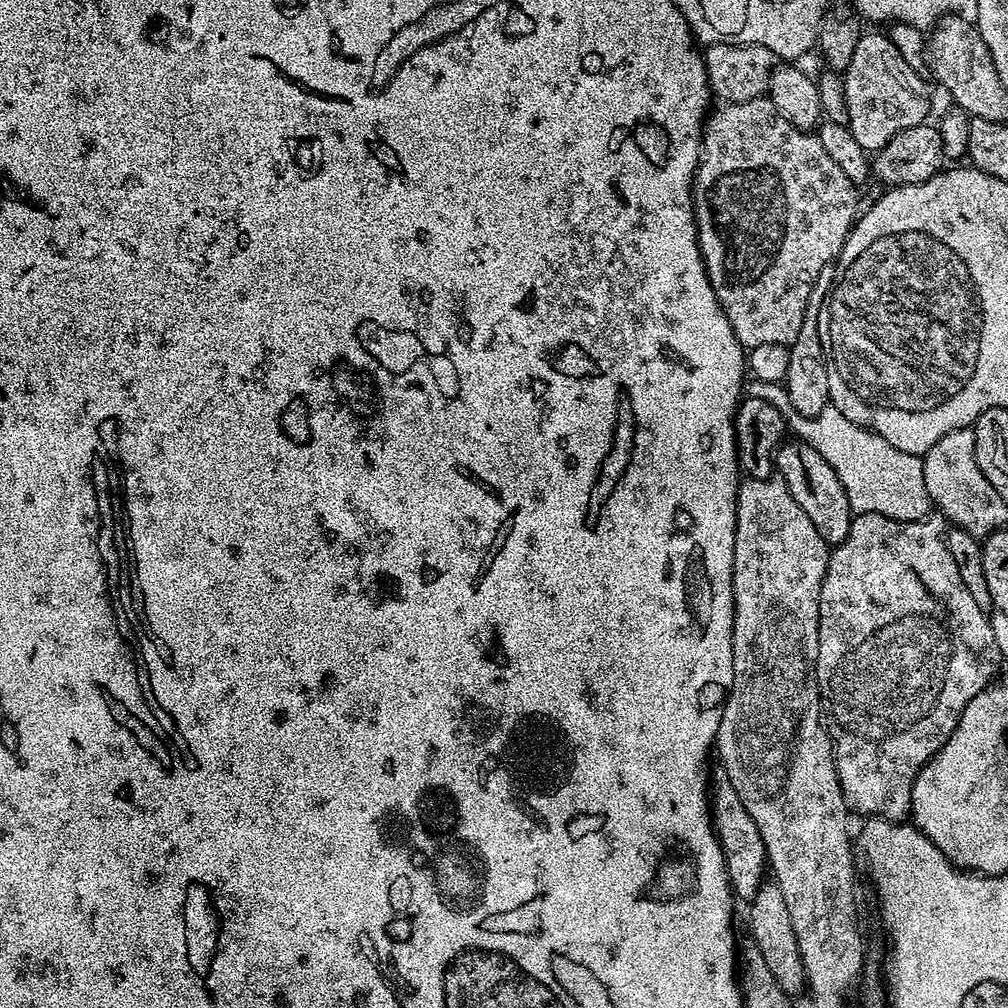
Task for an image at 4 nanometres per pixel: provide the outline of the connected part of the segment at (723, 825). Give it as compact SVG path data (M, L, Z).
M716 770L710 776L710 811L716 841L724 855L732 895L737 901L751 902L754 894L758 894L761 884L765 883L766 873L769 871L768 855L762 842L762 834L758 834L758 826L754 826L754 818L750 818L746 806L742 806L742 798L738 798L738 793L734 791L734 786L730 786L722 770Z

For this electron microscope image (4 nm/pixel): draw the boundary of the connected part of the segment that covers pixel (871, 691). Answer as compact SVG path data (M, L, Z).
M862 512L852 517L852 525L842 543L835 545L828 553L828 569L820 587L820 625L818 626L818 662L816 677L820 687L820 699L826 709L827 730L832 737L832 750L836 753L836 769L838 782L842 786L844 801L853 813L861 812L864 818L903 821L912 810L912 787L914 778L926 766L926 762L954 734L954 726L958 726L958 718L966 706L970 706L970 698L978 694L987 684L992 683L1001 671L1002 657L998 650L998 641L994 638L992 621L989 613L984 612L970 590L962 582L962 574L958 574L958 566L954 566L954 558L950 558L950 550L946 550L946 521L939 514L929 514L923 520L891 520L877 512Z

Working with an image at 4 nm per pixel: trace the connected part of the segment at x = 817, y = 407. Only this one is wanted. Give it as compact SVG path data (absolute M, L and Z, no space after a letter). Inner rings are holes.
M831 267L824 268L822 274L818 274L818 282L815 283L814 290L810 294L810 302L807 303L802 330L799 331L798 338L789 347L790 365L784 385L787 390L789 407L793 413L796 411L800 418L817 416L824 407L827 407L829 401L827 353L824 347L822 324L821 321L819 324L818 318L823 317L828 291L832 289L833 275Z

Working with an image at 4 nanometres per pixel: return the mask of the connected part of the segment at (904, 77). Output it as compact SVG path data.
M883 31L861 35L854 58L850 58L850 66L842 75L847 127L866 153L880 152L894 134L902 134L902 130L910 130L910 126L918 126L929 119L925 77L902 58L890 36Z

